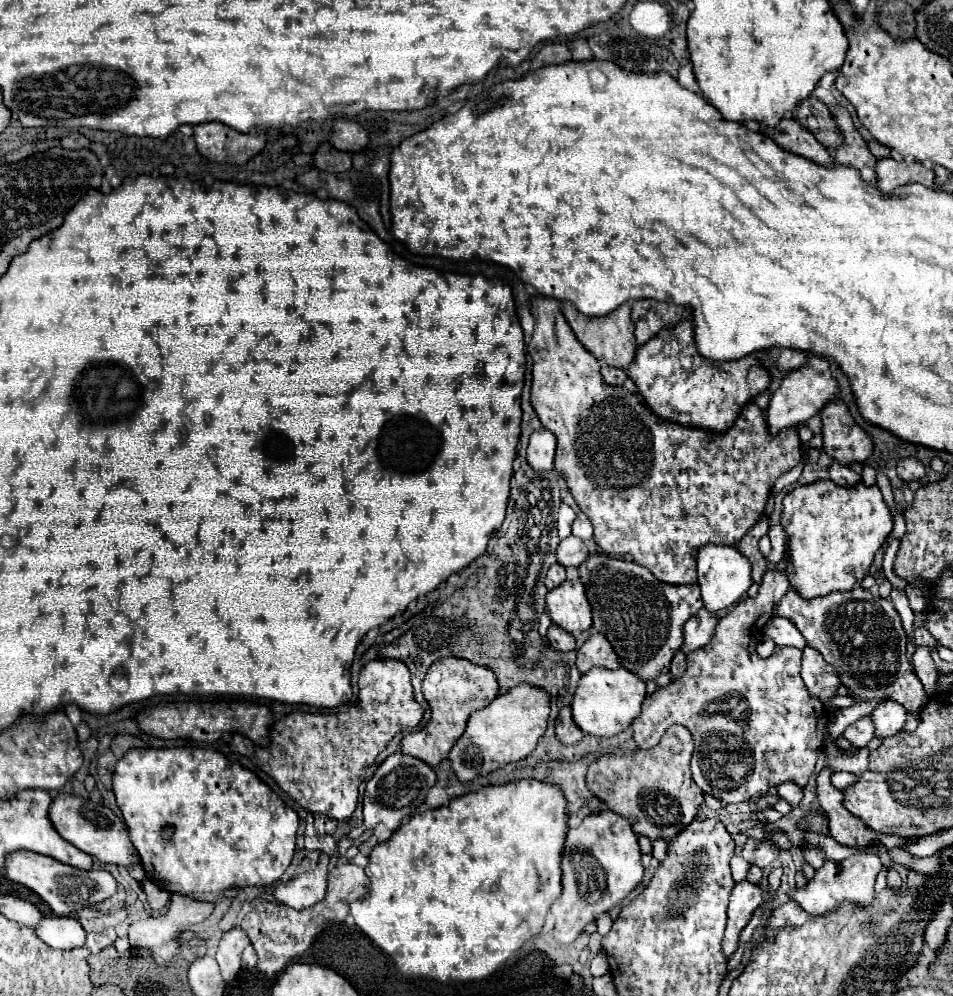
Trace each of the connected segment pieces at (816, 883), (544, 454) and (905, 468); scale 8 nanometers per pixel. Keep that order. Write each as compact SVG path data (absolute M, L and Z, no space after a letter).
M858 854L858 856L850 856L842 862L834 862L828 860L820 870L816 870L816 874L808 880L808 884L804 888L792 888L788 892L788 896L792 900L796 900L808 914L818 914L824 916L826 912L834 910L840 906L840 902L848 900L860 906L868 906L874 900L874 882L878 872L882 870L882 862L876 854Z
M542 428L532 432L528 444L528 464L538 472L548 472L554 468L554 452L556 452L556 436Z
M904 458L898 462L896 466L898 470L898 476L902 478L902 482L912 482L912 480L920 480L924 476L924 466L918 464L916 458Z

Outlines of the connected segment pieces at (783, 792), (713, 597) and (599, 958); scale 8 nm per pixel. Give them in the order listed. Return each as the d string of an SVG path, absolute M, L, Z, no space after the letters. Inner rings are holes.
M782 784L782 786L778 788L778 796L780 796L782 800L786 800L792 808L796 808L798 802L802 800L802 790L796 788L794 784Z
M706 544L698 550L697 558L697 584L702 592L702 602L708 612L718 612L728 606L734 606L744 592L750 588L750 564L740 556L740 552L734 546L716 546Z
M600 952L592 958L590 962L590 971L592 976L604 976L608 974L608 962L606 962L606 954Z

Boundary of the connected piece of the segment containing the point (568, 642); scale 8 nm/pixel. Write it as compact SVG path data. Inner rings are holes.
M554 624L548 628L548 640L550 640L550 646L560 650L560 652L570 652L576 648L576 640L572 634L564 632L562 628L556 628Z

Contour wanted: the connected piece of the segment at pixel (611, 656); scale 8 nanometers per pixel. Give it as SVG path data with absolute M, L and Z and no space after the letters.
M592 634L582 648L578 650L578 658L576 658L576 668L584 674L590 668L608 668L608 670L616 670L620 668L620 662L616 660L616 654L612 652L612 646L608 644L608 640L602 634Z

